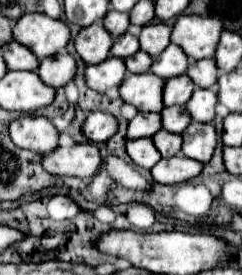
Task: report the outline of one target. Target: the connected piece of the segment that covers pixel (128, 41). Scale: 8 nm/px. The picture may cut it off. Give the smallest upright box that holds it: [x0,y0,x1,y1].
[110,33,140,59]

